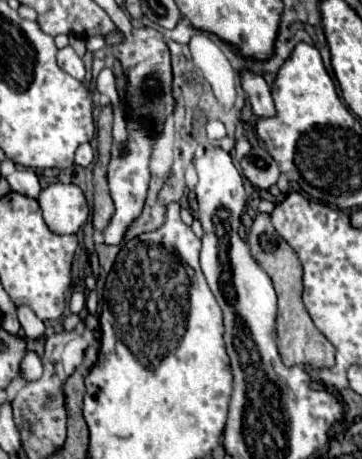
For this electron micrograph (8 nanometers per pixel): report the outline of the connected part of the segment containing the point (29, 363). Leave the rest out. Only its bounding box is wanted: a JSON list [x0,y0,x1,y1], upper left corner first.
[21,351,43,381]

